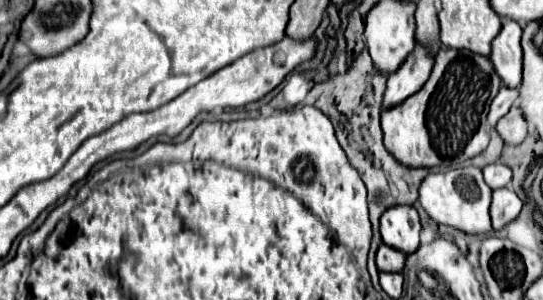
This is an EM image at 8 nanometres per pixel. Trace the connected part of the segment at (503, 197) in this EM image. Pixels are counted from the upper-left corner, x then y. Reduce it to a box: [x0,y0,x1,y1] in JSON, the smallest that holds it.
[491,187,523,231]

